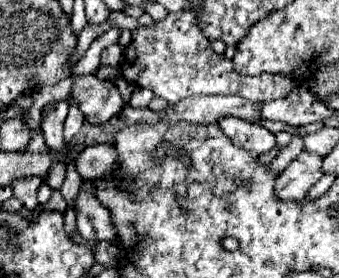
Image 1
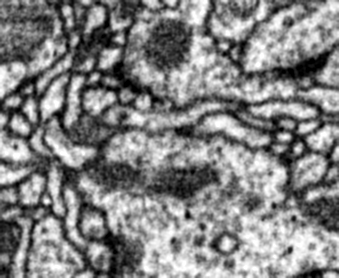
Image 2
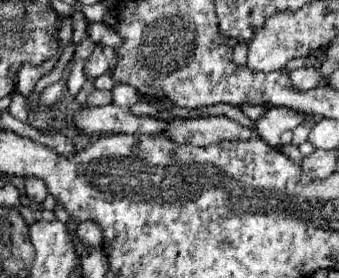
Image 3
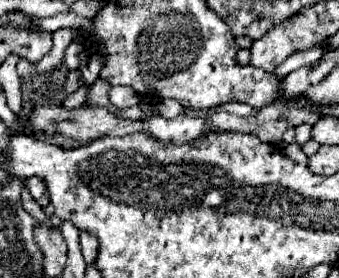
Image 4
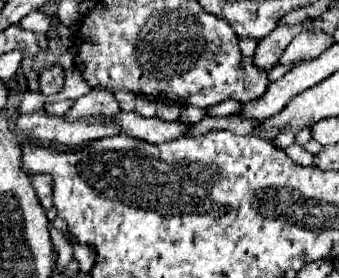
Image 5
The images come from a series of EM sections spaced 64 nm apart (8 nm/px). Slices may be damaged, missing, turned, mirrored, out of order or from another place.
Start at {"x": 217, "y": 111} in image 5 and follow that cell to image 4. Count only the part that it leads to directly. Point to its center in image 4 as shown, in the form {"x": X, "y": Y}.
{"x": 240, "y": 109}

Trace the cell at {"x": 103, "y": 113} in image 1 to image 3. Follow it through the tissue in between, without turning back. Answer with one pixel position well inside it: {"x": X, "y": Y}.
{"x": 97, "y": 99}

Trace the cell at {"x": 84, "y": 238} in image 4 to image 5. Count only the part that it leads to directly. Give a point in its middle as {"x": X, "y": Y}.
{"x": 86, "y": 256}

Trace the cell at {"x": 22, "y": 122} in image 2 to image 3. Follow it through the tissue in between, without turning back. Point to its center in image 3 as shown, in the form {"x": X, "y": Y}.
{"x": 18, "y": 109}

